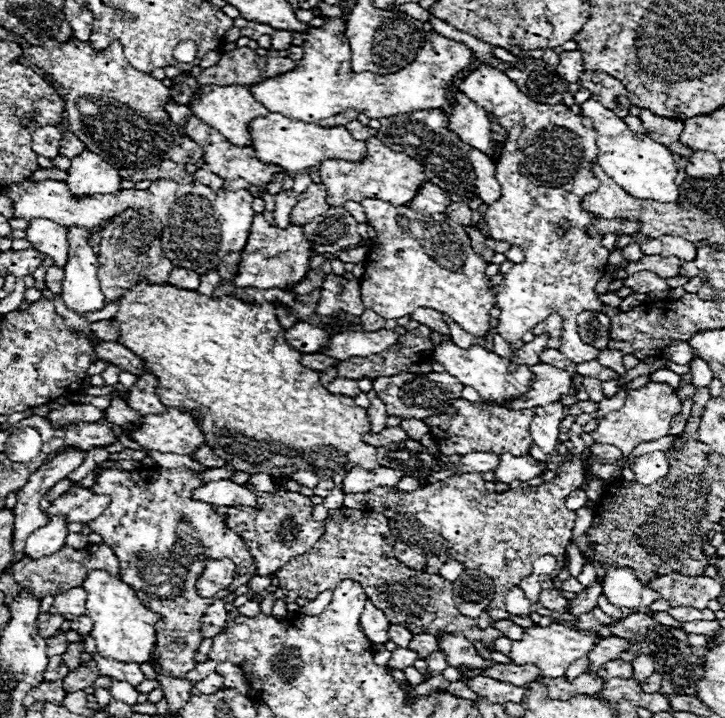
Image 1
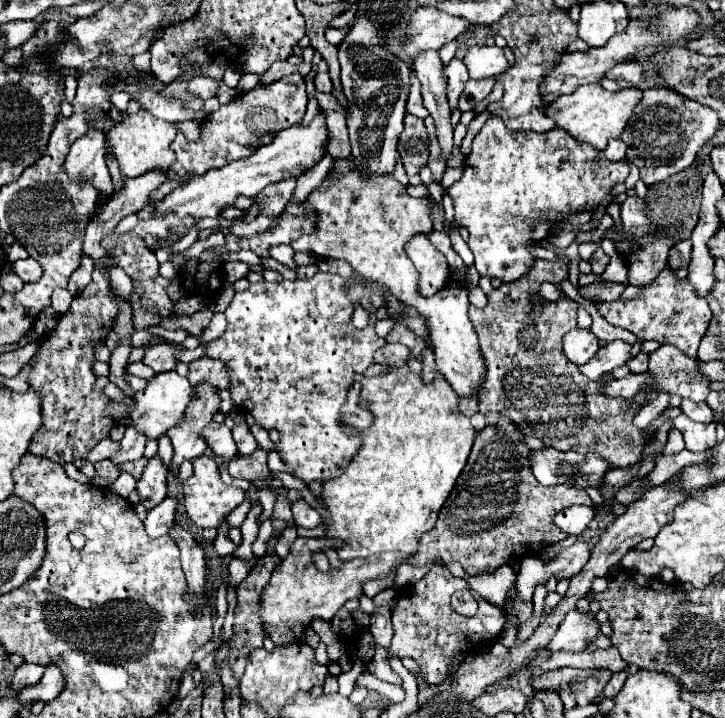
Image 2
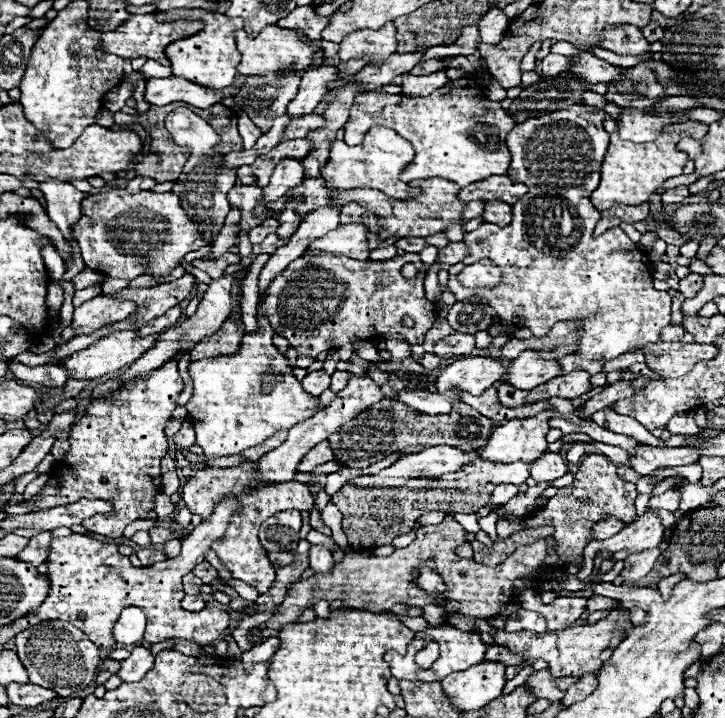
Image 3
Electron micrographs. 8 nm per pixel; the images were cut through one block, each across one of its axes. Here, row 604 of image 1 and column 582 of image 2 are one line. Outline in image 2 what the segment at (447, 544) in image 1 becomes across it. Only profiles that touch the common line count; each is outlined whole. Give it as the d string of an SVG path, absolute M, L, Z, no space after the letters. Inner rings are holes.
M502 418L496 426L486 426L484 430L480 430L476 434L468 462L438 514L436 526L422 536L418 552L410 556L408 562L412 566L424 566L428 562L436 562L436 564L460 562L468 574L480 574L480 572L494 572L498 566L506 564L510 558L520 560L528 554L534 554L534 556L542 554L546 546L552 546L564 540L566 534L562 530L556 530L552 522L554 514L572 506L574 502L592 506L592 500L582 488L540 486L530 474L528 452L530 452L528 446L522 444L522 432L516 426L512 426L508 418Z

